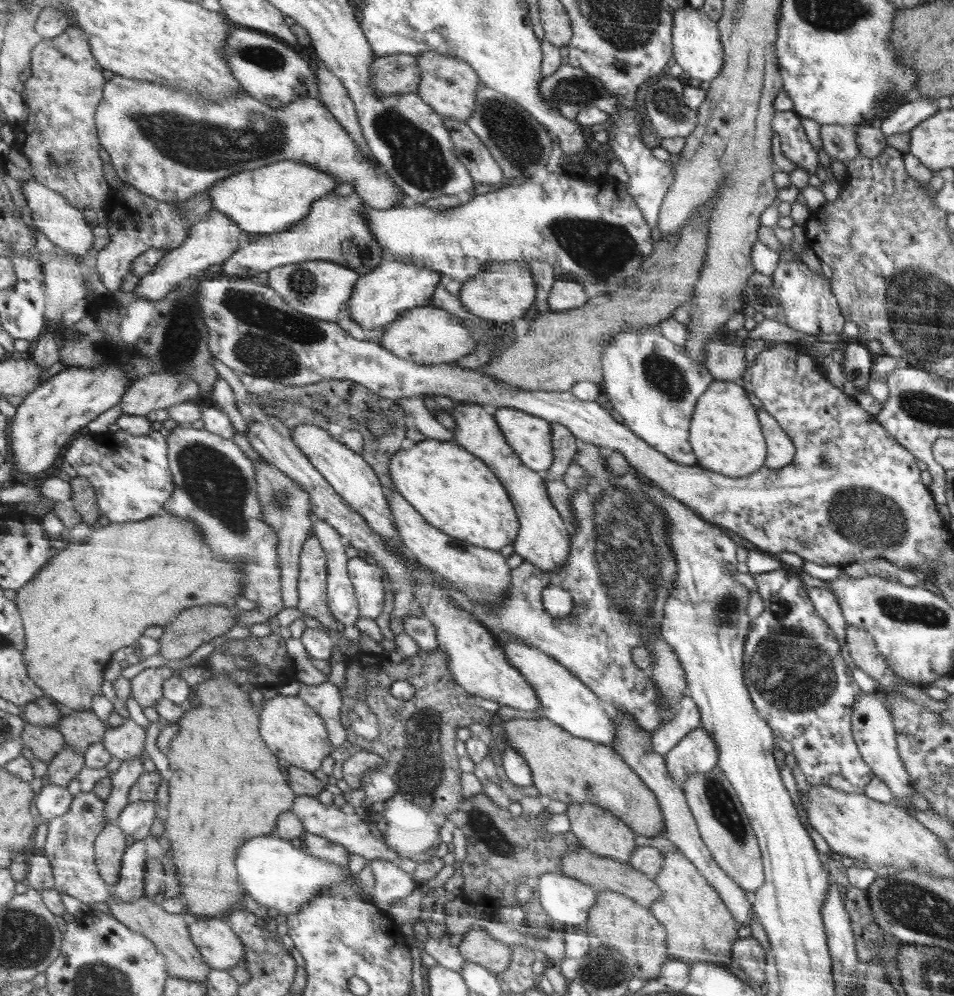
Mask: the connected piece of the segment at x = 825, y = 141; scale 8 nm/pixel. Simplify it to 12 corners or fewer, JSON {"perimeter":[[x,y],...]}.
{"perimeter":[[823,124],[824,152],[842,163],[859,156],[860,124]]}

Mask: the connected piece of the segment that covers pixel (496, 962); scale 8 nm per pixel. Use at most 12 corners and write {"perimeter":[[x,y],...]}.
{"perimeter":[[482,928],[464,933],[467,962],[496,974],[512,964],[512,948]]}

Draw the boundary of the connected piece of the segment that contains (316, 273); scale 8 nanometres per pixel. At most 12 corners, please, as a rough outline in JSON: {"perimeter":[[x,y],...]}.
{"perimeter":[[309,260],[268,271],[290,308],[332,321],[358,280],[354,269]]}

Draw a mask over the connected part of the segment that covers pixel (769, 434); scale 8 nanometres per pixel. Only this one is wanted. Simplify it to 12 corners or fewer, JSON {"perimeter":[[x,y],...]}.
{"perimeter":[[763,408],[762,429],[768,444],[766,466],[793,462],[793,439]]}

